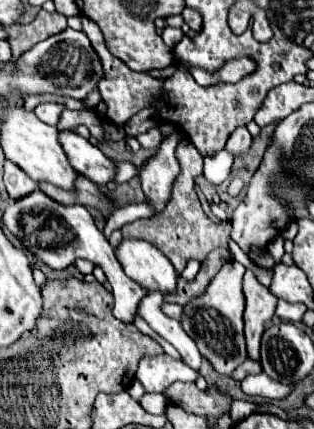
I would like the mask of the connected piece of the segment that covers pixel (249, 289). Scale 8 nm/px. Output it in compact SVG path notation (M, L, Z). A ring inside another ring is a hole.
M250 270L244 274L244 296L246 296L244 310L246 350L250 360L260 360L260 338L266 324L274 316L278 298L268 288L264 288Z

